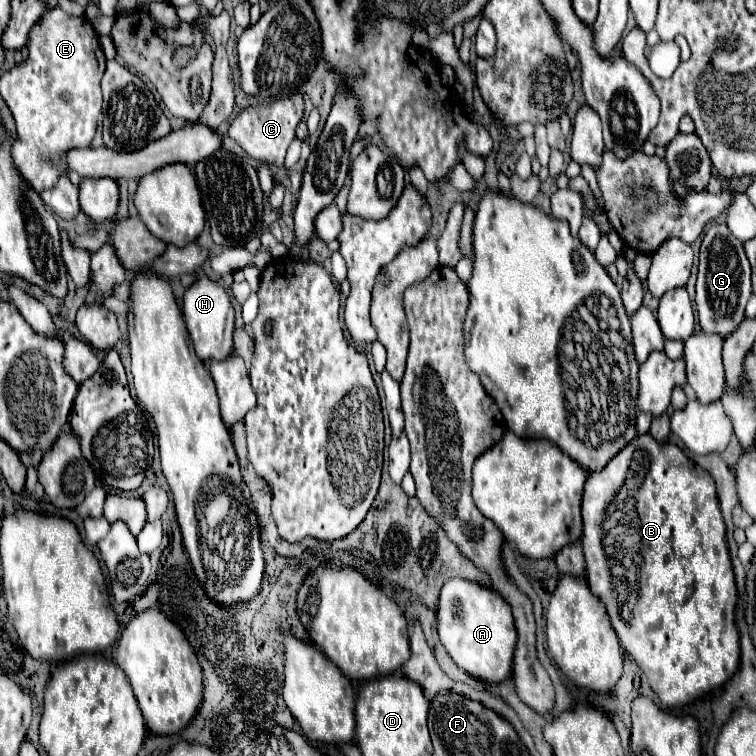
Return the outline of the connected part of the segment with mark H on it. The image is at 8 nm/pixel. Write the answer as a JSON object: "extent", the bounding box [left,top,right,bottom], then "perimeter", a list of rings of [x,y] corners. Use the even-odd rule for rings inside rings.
{"extent":[182,275,234,361],"perimeter":[[[200,275],[192,287],[186,289],[182,299],[182,313],[194,341],[196,355],[202,361],[210,359],[226,359],[232,353],[232,331],[234,331],[234,307],[230,303],[228,293],[212,281],[208,275]]]}

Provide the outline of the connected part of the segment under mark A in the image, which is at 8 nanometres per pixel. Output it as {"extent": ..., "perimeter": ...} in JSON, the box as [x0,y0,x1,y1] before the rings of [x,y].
{"extent":[436,579,516,683],"perimeter":[[[452,579],[440,589],[436,619],[440,641],[460,669],[486,683],[500,683],[512,675],[516,627],[512,609],[500,593],[468,579]]]}

